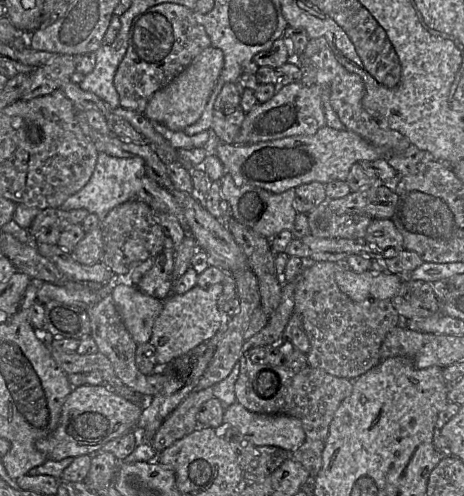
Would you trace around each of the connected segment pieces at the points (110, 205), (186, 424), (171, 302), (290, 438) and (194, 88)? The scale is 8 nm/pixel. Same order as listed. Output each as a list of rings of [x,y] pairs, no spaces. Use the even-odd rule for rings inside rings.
[[[104,152],[98,153],[94,172],[88,183],[78,192],[71,195],[60,206],[62,210],[86,209],[102,220],[116,206],[132,199],[141,187],[141,179],[145,176],[145,161],[141,157],[120,158]]]
[[[212,387],[189,393],[155,432],[151,440],[154,449],[161,452],[199,427],[197,414],[201,406],[213,397]]]
[[[222,283],[206,287],[195,285],[183,294],[171,293],[154,321],[150,343],[155,346],[156,360],[164,366],[173,359],[212,338],[224,326],[224,315],[218,307],[218,298],[223,290]]]
[[[237,401],[224,409],[223,422],[237,429],[256,447],[272,445],[293,451],[305,441],[299,419],[283,414],[254,413]]]
[[[212,46],[204,49],[175,79],[153,94],[145,109],[145,117],[172,131],[183,131],[201,117],[223,65],[222,50]]]

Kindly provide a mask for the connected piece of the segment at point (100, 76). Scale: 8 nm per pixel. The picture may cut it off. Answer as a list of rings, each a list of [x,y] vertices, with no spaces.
[[[131,21],[126,28],[120,28],[112,44],[102,44],[96,51],[94,69],[78,85],[84,91],[92,92],[111,107],[120,106],[119,95],[114,86],[115,72],[128,48]]]

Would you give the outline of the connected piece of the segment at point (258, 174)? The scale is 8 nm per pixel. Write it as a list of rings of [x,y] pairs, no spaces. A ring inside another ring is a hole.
[[[324,126],[313,135],[290,136],[255,144],[232,145],[223,143],[211,133],[203,147],[207,155],[215,155],[222,162],[224,173],[231,175],[237,186],[253,186],[274,194],[320,182],[345,181],[351,167],[361,161],[386,157],[358,134],[347,129],[337,130]]]

